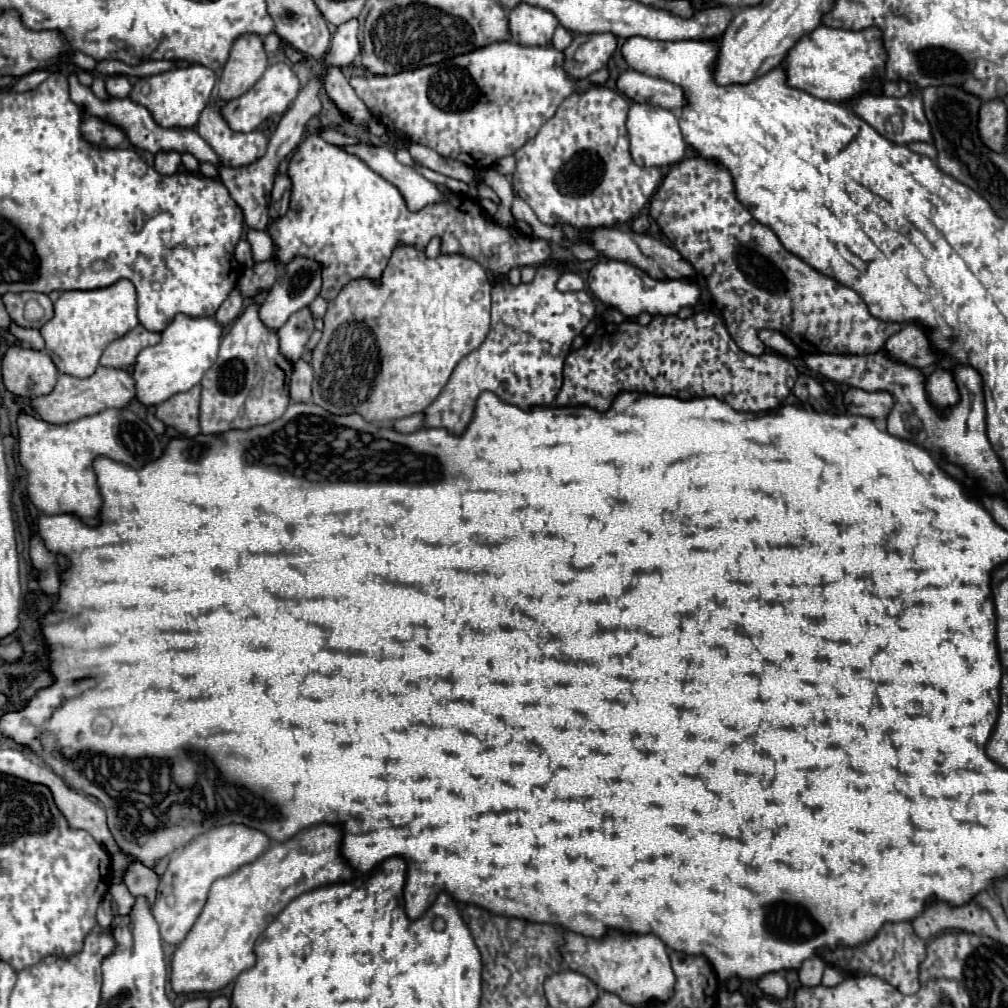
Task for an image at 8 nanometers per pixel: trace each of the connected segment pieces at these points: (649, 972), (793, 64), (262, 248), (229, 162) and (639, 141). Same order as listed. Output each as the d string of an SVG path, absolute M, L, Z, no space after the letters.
M564 931L564 939L566 943L560 947L560 951L568 969L586 975L602 991L618 995L624 1003L648 1007L652 1003L666 1003L672 997L676 977L666 945L656 935L624 935L612 931L604 939L590 939Z
M824 25L816 27L814 31L800 37L800 41L786 53L786 83L794 89L802 89L814 97L834 103L846 103L864 91L878 93L882 87L878 77L882 77L886 61L880 35L882 33L878 29L844 31Z
M250 229L248 231L248 241L250 241L250 247L252 247L252 259L256 263L270 259L270 255L274 251L274 245L272 245L272 239L266 233Z
M210 101L210 105L202 111L196 131L220 157L226 167L242 167L258 161L266 153L268 139L262 131L252 133L236 133L226 121L220 117L222 101Z
M632 103L626 127L628 127L628 137L630 137L630 153L638 165L668 167L668 165L678 163L684 157L686 143L678 125L678 117L670 109L652 107L648 103Z

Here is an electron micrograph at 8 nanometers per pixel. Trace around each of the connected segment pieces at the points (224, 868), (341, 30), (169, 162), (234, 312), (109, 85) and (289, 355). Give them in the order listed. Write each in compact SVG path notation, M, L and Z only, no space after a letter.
M230 823L230 825L212 827L210 831L198 835L184 849L172 853L168 861L168 869L160 879L156 905L152 909L162 939L170 945L182 943L188 931L192 929L192 925L196 923L198 915L202 913L210 885L216 879L228 877L242 865L258 859L264 853L264 849L268 849L268 845L270 845L270 837L264 831L240 823Z
M350 19L336 27L336 33L332 37L332 47L328 51L328 63L346 67L352 65L356 55L360 53L358 45L358 19Z
M176 151L172 153L158 153L156 155L156 161L154 161L154 167L160 175L174 175L178 169L180 169L180 155Z
M234 289L232 293L230 293L230 297L220 305L220 309L216 311L216 321L222 325L222 327L226 327L226 325L230 325L232 323L232 319L236 319L240 313L242 313L242 307L244 307L244 299L242 299L242 295L238 293L238 289Z
M110 75L106 77L106 91L110 97L128 97L130 81L124 75Z
M300 309L298 313L294 313L284 327L278 329L278 339L280 339L280 353L290 361L296 363L302 353L304 353L304 345L310 337L310 333L314 331L314 319L310 317L308 309Z

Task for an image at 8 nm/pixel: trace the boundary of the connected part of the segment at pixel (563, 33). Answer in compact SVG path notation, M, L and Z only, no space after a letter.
M558 27L556 33L554 33L554 39L552 39L552 45L554 45L556 49L564 51L570 43L572 43L572 35L570 35L570 31L564 29L564 27Z

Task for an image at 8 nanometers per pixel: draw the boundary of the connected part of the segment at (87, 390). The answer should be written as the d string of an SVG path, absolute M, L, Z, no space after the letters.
M98 367L94 375L86 379L78 379L72 375L60 375L54 391L50 395L42 395L30 401L30 407L36 411L36 415L52 425L66 425L70 421L76 421L86 415L96 415L110 407L124 407L128 401L134 399L134 381L132 375L122 369L110 369L110 367Z

